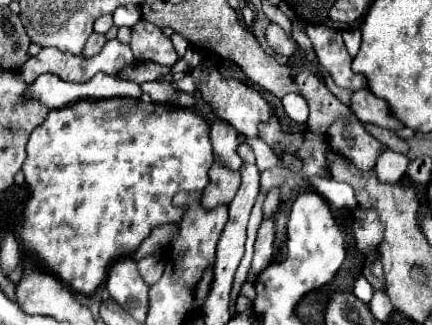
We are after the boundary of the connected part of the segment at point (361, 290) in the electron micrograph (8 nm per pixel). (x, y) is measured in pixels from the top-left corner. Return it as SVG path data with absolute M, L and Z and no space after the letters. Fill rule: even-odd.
M359 273L355 277L355 287L353 287L353 293L363 301L363 303L369 303L371 301L371 295L373 295L373 287L371 283L367 281L367 277L363 273Z

